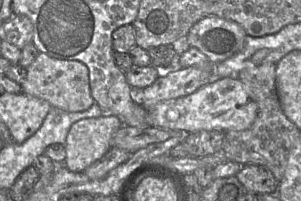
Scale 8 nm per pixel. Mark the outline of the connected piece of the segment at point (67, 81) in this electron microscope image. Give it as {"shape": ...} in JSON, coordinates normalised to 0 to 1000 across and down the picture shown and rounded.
{"shape":[[[130,259],[86,348],[86,383],[66,418],[73,458],[156,502],[176,537],[269,557],[316,507],[302,473],[292,333],[259,299],[186,294]]]}

